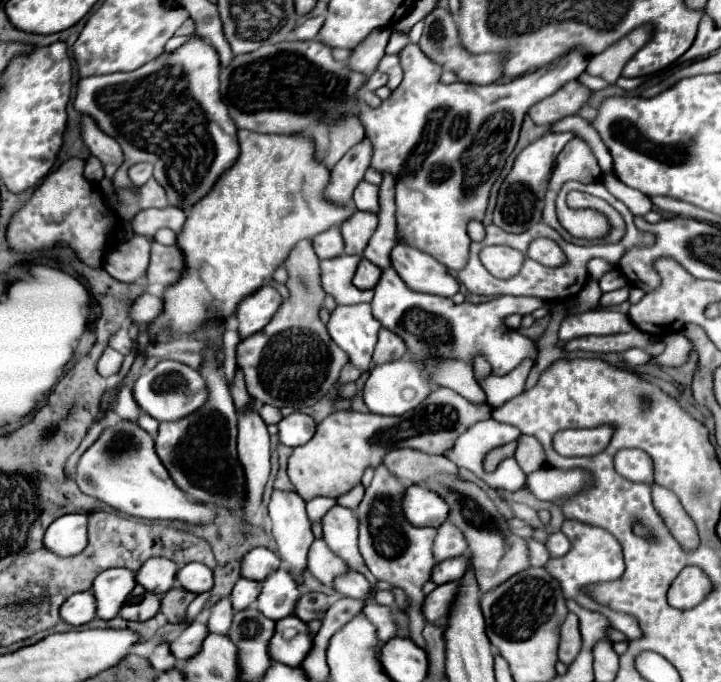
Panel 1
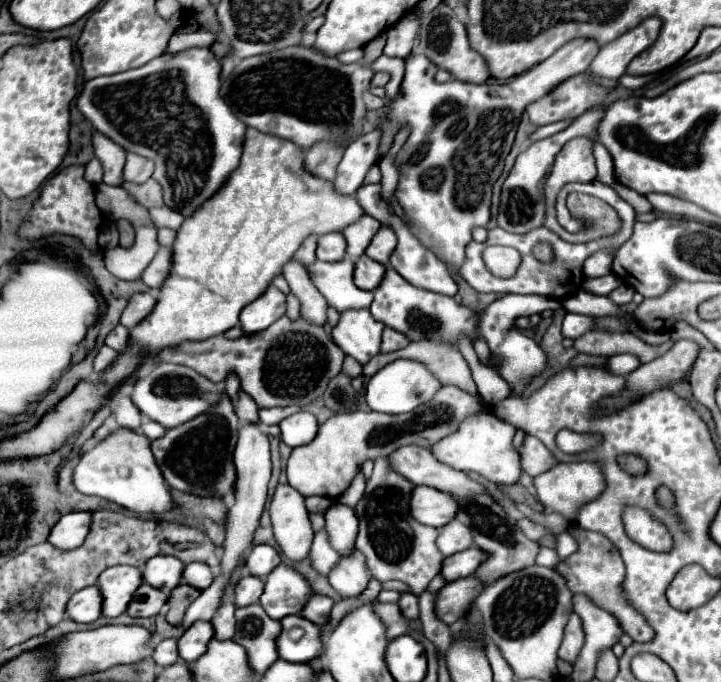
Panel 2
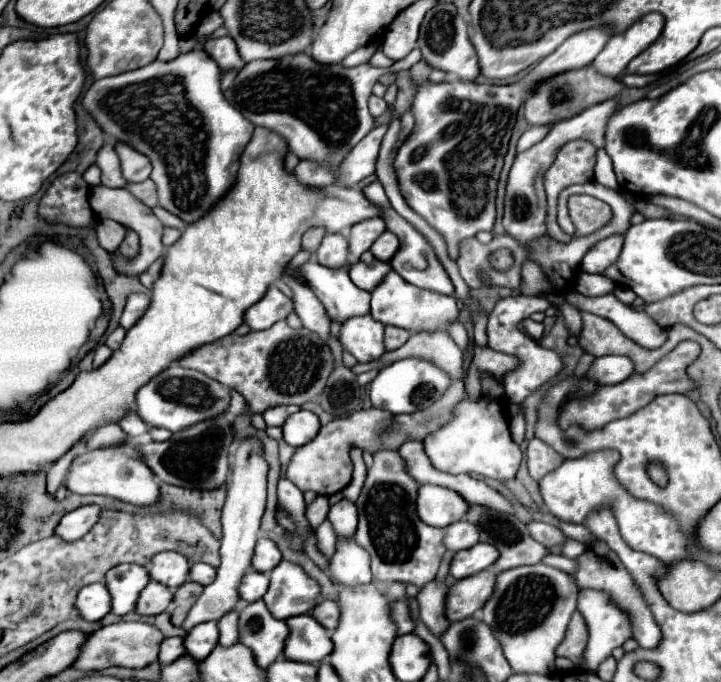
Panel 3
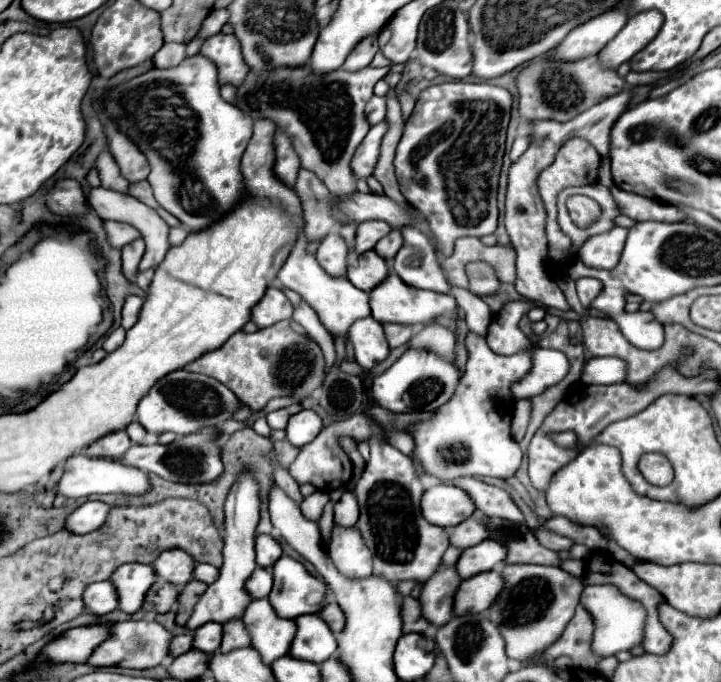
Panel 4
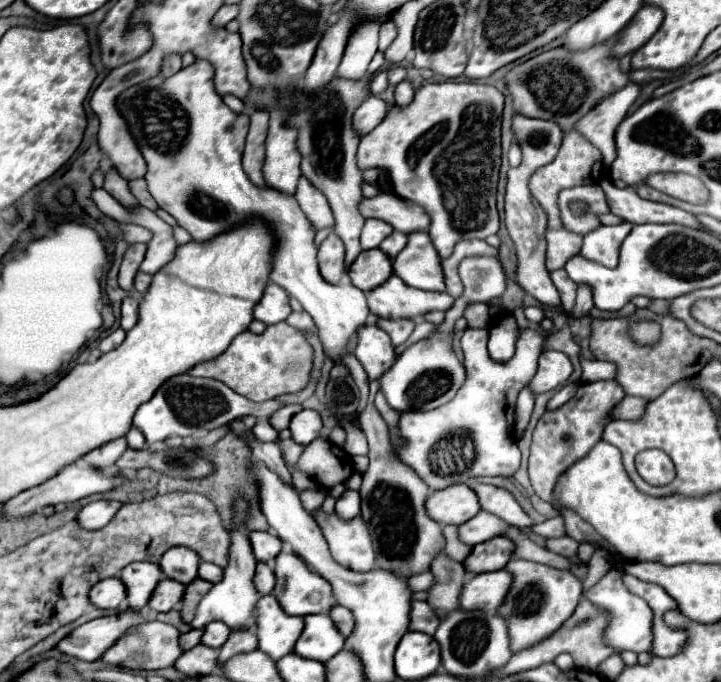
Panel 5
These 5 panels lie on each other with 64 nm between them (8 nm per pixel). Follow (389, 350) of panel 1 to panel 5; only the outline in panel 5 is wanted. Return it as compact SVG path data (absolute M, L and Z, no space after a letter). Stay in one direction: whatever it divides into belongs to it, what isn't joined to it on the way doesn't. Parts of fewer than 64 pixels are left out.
M380 318L378 326L390 336L390 340L392 340L394 346L400 346L412 334L414 320L384 320L384 318Z

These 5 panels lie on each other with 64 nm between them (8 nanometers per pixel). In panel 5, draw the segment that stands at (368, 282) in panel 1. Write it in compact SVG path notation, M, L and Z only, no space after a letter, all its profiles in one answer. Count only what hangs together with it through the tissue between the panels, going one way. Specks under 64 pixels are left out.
M374 248L370 252L362 252L354 260L354 264L350 264L350 268L348 268L350 282L364 292L374 290L376 286L384 284L390 278L390 274L392 274L392 262L378 248Z

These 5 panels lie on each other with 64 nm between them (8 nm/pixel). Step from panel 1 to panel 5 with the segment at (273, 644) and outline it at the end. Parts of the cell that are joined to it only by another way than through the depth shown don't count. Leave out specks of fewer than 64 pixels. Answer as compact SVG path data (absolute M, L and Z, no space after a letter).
M326 614L304 616L304 630L296 640L294 654L308 660L328 662L342 648L344 636L334 628L334 622Z

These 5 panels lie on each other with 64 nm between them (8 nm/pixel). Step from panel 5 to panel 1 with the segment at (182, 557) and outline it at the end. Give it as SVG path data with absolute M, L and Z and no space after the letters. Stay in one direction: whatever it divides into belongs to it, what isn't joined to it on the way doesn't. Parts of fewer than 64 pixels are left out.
M150 558L136 572L136 582L148 592L154 592L156 596L162 598L174 586L176 572L178 572L178 566L172 560Z

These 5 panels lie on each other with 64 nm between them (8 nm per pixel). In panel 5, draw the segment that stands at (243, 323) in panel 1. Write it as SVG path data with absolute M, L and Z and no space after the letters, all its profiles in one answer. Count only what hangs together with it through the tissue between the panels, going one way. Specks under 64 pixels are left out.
M268 284L262 300L254 308L254 318L264 324L276 324L290 316L292 308L288 304L288 292L278 284Z

